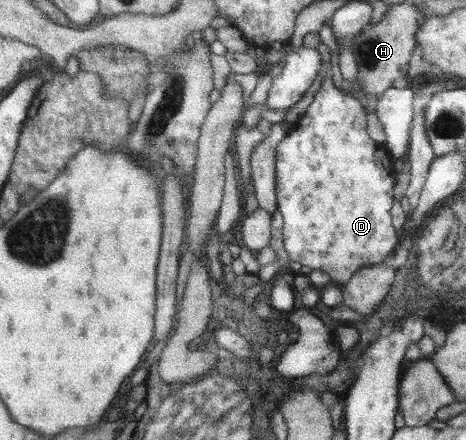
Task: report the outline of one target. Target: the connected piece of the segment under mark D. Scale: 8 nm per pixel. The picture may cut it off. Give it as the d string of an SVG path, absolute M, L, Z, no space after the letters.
M327 74L304 114L293 123L293 128L289 128L290 130L286 135L286 138L283 138L278 146L276 146L276 173L278 173L277 203L279 204L278 210L283 214L285 220L283 229L285 249L289 252L292 261L298 262L298 264L306 266L306 268L310 268L312 271L322 271L324 274L327 274L330 279L335 280L340 284L348 282L349 278L352 277L358 269L385 261L398 246L398 232L396 232L392 227L392 224L390 224L390 204L392 204L396 174L394 171L386 170L386 166L382 166L380 160L374 157L376 150L378 150L378 146L376 146L376 143L368 137L366 131L364 131L366 130L365 114L364 103L361 98L345 89L336 89L332 85L330 75Z

